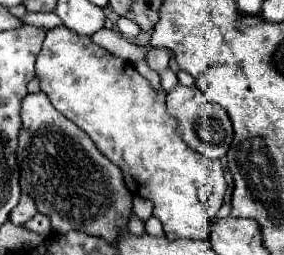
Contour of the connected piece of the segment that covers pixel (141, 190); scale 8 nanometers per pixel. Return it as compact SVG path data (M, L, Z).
M65 25L47 33L43 49L37 55L37 77L41 79L41 91L49 97L53 107L83 129L97 149L107 155L111 163L125 171L125 183L137 197L153 203L153 217L163 223L167 239L207 239L209 221L223 205L227 189L223 177L223 165L217 159L209 159L199 151L185 145L177 133L177 119L167 111L167 93L155 91L151 83L135 71L135 67L123 59L113 57L105 49L91 43L89 37L81 37Z

